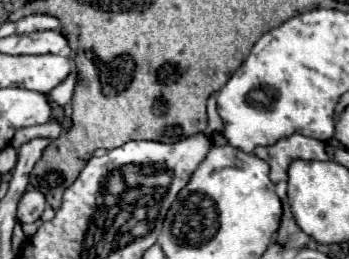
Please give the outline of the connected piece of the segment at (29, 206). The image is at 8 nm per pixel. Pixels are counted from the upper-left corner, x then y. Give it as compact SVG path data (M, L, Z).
M31 192L31 194L23 194L17 206L17 220L21 224L25 222L35 222L45 208L45 198L39 192Z

